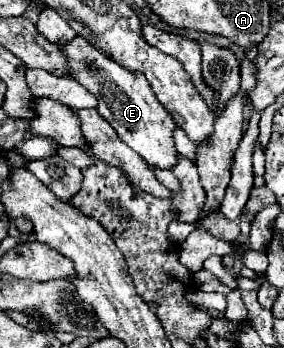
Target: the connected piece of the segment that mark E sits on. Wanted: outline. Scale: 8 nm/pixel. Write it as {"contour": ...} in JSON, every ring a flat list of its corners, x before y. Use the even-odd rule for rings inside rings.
{"contour":[[82,36,60,46,60,50,68,58,70,78,78,80,98,98,100,116,108,120,108,124,118,132,120,140,134,152,138,152,150,166,172,170,174,162,178,162,178,150,174,144,176,124,170,118,170,112,154,98,154,92,150,90,146,78,142,78,142,74,132,74,118,62,106,58]]}

